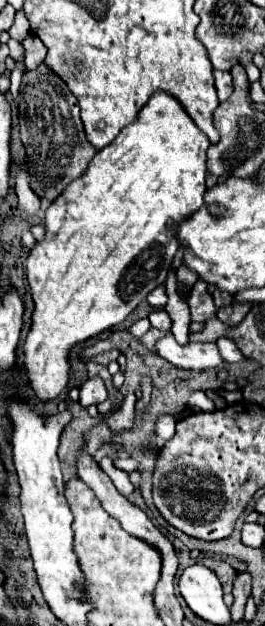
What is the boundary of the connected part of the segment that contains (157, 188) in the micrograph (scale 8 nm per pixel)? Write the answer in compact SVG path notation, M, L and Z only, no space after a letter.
M159 89L151 95L151 99L145 103L145 107L139 111L139 115L135 117L135 121L127 127L121 129L121 133L115 137L115 141L107 147L103 147L101 151L95 153L95 157L91 159L91 165L87 167L87 173L83 173L83 177L77 177L75 181L71 181L71 185L67 185L67 189L51 203L51 207L45 211L45 229L47 235L41 243L37 243L31 249L31 255L27 257L27 279L29 279L29 287L31 287L31 295L35 301L35 311L33 311L33 325L31 331L27 333L25 339L25 371L29 377L31 387L35 389L37 397L47 401L47 399L55 399L67 385L69 381L69 363L67 363L67 355L71 351L71 347L83 339L89 339L93 335L99 335L101 331L121 323L155 287L163 285L171 267L171 261L179 249L179 243L175 239L175 235L165 229L165 223L169 219L173 221L181 221L187 215L191 215L193 211L197 211L203 205L203 193L205 193L205 177L207 177L207 149L211 147L211 141L207 139L207 135L191 121L191 117L187 115L187 111L183 109L183 105L179 105L177 99L171 99L167 91Z

